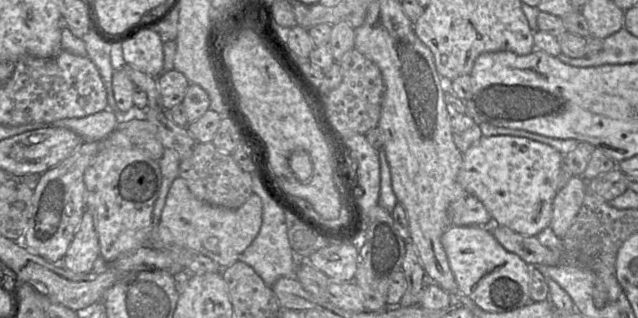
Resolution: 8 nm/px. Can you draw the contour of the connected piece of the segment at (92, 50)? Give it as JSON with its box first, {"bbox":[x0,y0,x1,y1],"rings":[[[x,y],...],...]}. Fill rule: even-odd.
{"bbox":[82,31,117,111],"rings":[[[88,31],[82,40],[85,43],[87,49],[87,56],[97,67],[102,81],[104,83],[108,106],[111,107],[112,111],[117,109],[112,89],[112,80],[114,75],[114,67],[112,64],[112,49],[113,45],[99,38],[92,31]]]}

